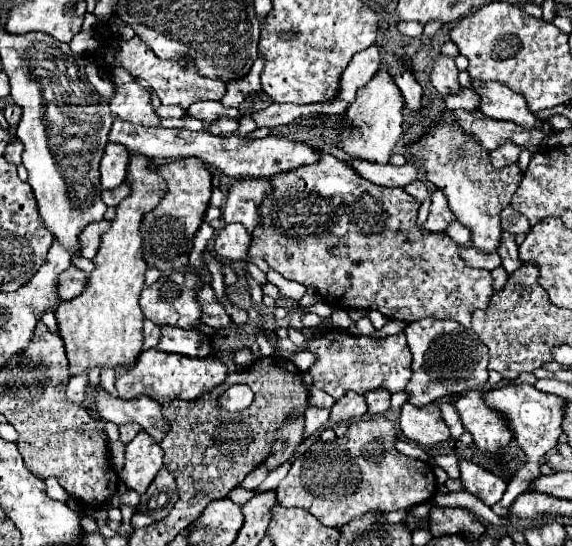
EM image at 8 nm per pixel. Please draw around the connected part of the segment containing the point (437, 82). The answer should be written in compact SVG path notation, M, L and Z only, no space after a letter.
M438 56L434 70L430 74L432 86L438 90L438 94L448 96L448 94L456 94L458 90L462 90L460 82L458 82L458 68L454 64L454 58L446 58L446 56Z

